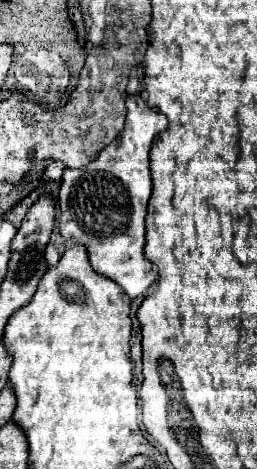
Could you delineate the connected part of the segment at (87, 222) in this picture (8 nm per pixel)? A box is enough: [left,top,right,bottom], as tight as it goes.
[56,95,168,297]

